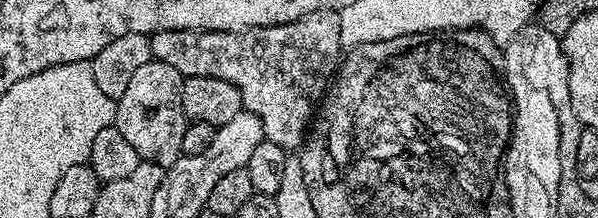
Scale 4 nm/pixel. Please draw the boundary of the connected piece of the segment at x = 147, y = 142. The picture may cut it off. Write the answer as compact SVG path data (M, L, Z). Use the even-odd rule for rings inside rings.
M152 61L148 65L141 67L137 73L128 81L128 89L116 101L114 108L113 126L124 133L124 138L132 144L132 149L136 149L139 160L147 163L155 163L163 169L171 167L177 159L182 158L182 142L184 141L184 129L187 125L187 117L182 104L182 81L183 76L172 65Z

